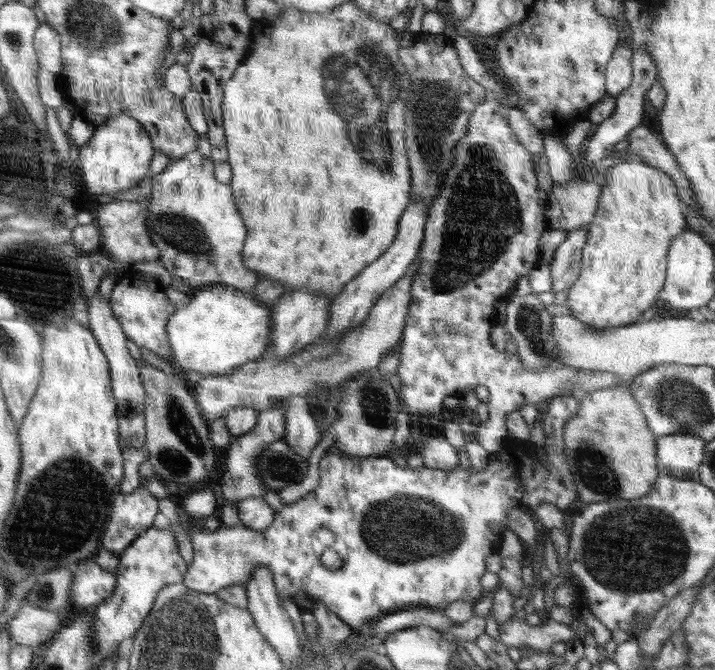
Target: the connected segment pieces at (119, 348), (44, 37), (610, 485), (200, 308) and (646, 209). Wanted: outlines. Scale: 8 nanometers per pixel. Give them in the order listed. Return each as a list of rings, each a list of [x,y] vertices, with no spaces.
[[[99,290],[89,298],[88,312],[88,327],[101,346],[102,352],[108,361],[112,395],[114,395],[114,402],[116,402],[115,410],[118,420],[119,437],[126,441],[130,447],[143,447],[146,441],[145,386],[143,385],[135,359],[130,355],[130,351],[126,347],[127,336],[115,317],[109,300],[103,297]]]
[[[47,22],[39,23],[33,36],[33,44],[38,56],[39,66],[54,74],[59,74],[62,52],[58,33]]]
[[[630,386],[582,394],[578,414],[564,427],[564,458],[575,476],[577,497],[586,504],[606,500],[632,500],[646,496],[660,472],[656,460],[657,438],[648,428],[644,413],[630,392]]]
[[[228,285],[203,288],[194,291],[182,307],[176,308],[169,318],[166,332],[175,362],[182,368],[204,375],[232,374],[243,364],[267,356],[267,346],[271,341],[271,310],[249,293],[237,291]]]
[[[629,154],[605,172],[606,185],[601,187],[596,212],[587,226],[580,274],[568,289],[566,300],[572,310],[571,316],[596,330],[636,323],[638,316],[659,300],[665,283],[667,252],[674,237],[688,229],[682,212],[685,206],[676,197],[676,186],[665,172],[650,166],[636,154]]]

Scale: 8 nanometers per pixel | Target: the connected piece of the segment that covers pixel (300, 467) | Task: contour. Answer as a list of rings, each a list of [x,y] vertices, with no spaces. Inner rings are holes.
[[[283,439],[269,444],[258,456],[258,478],[268,491],[282,491],[290,484],[304,480],[309,464],[294,453]]]

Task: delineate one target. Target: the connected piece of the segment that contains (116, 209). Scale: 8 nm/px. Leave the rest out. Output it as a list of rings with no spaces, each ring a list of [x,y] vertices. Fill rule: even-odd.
[[[151,196],[138,201],[119,200],[98,207],[94,222],[97,223],[101,232],[102,247],[121,263],[132,266],[134,263],[152,262],[160,256],[160,250],[152,242],[145,225],[150,198]]]

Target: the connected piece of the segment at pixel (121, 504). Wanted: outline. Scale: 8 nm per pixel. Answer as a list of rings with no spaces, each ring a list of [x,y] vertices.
[[[140,485],[132,493],[117,491],[111,518],[101,538],[102,546],[120,556],[133,540],[152,527],[158,512],[159,499],[150,488]]]

